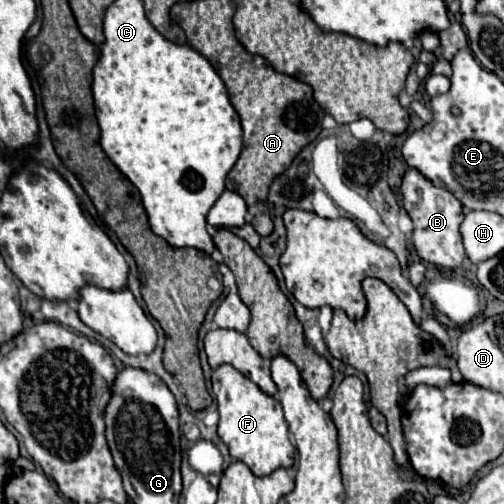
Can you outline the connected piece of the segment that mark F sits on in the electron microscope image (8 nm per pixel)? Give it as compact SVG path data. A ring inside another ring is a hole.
M219 365L213 371L211 381L221 415L219 437L229 447L231 457L247 463L255 475L269 475L279 467L291 467L295 449L289 441L289 427L279 401L263 393L249 377L245 377L233 365Z

